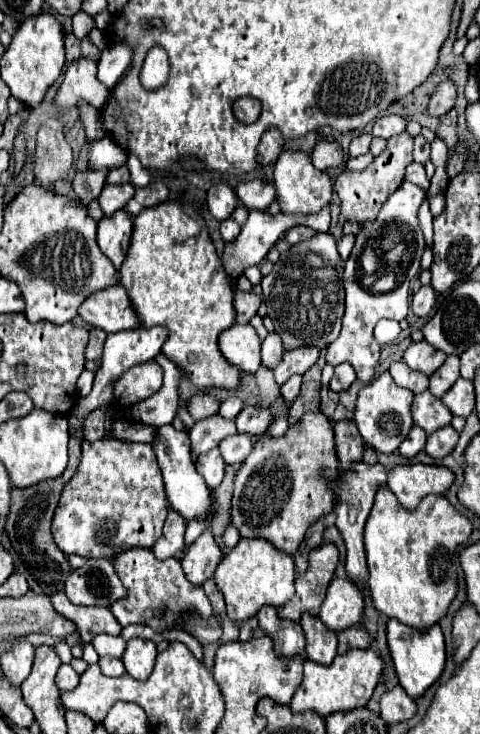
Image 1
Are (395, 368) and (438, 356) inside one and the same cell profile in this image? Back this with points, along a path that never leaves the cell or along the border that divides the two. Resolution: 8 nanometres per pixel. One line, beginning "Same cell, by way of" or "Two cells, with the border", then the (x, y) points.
Two cells, with the border (403, 360), (410, 369), (429, 376)

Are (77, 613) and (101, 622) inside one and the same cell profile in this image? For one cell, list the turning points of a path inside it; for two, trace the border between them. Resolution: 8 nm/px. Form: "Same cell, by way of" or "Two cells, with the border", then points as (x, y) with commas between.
Same cell, by way of (91, 612)

